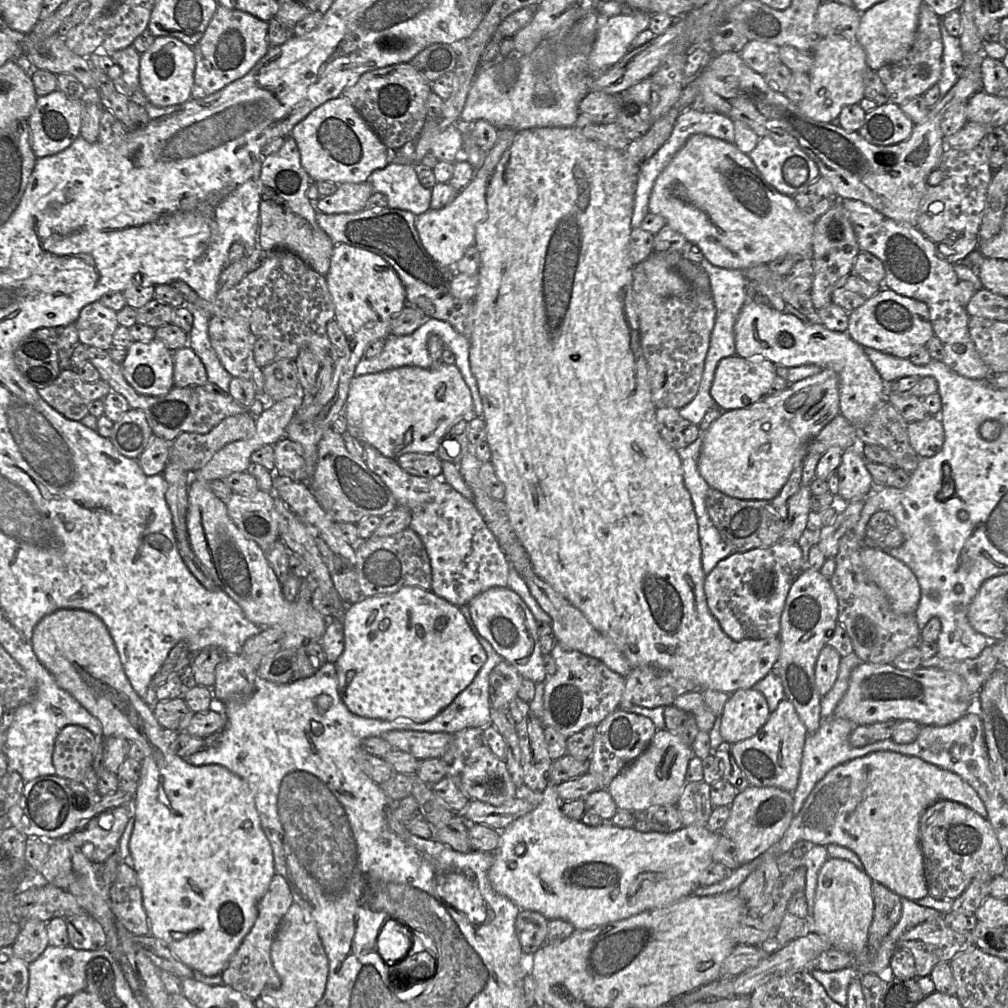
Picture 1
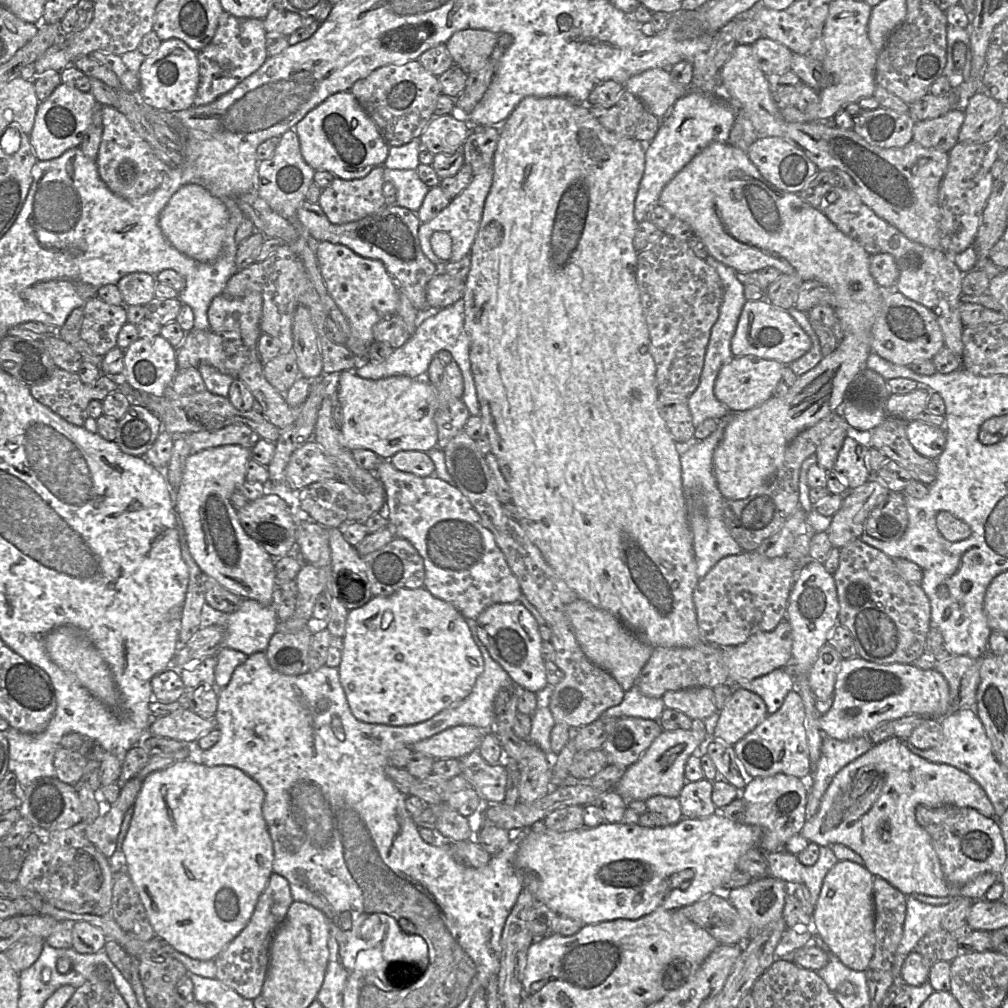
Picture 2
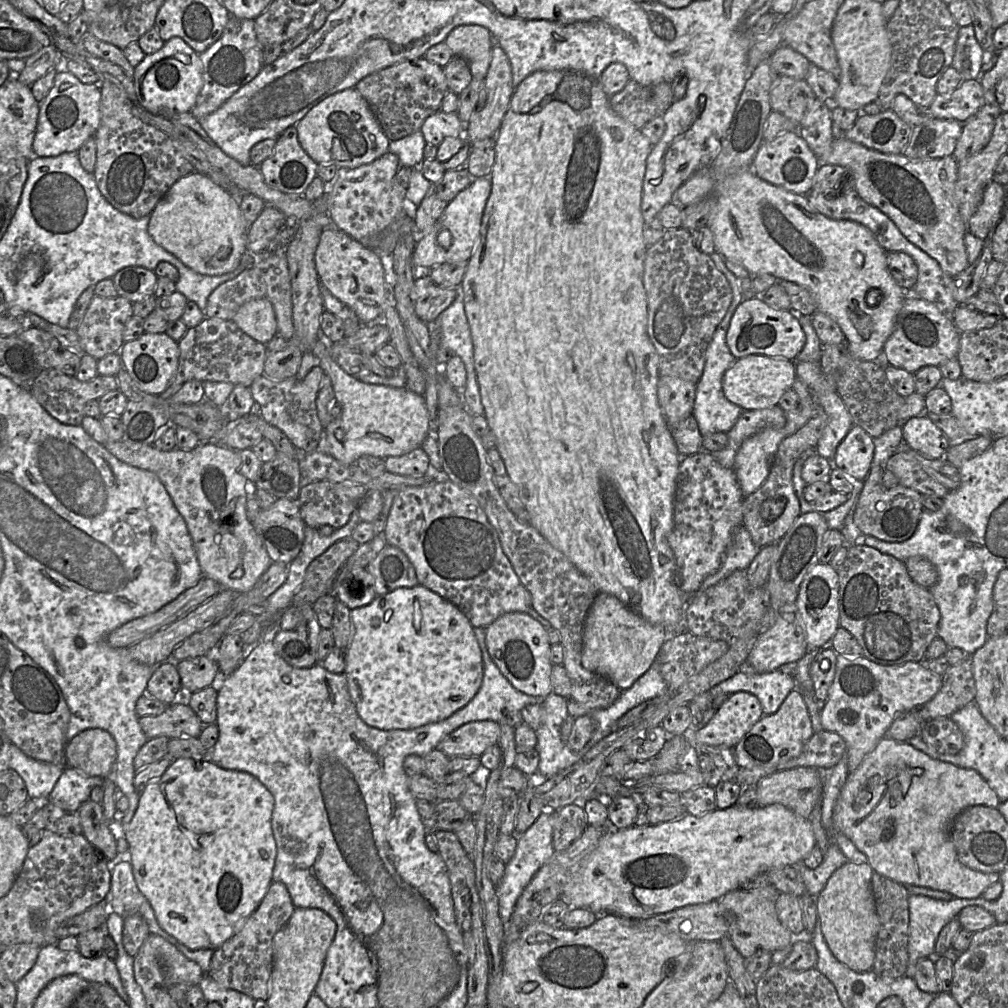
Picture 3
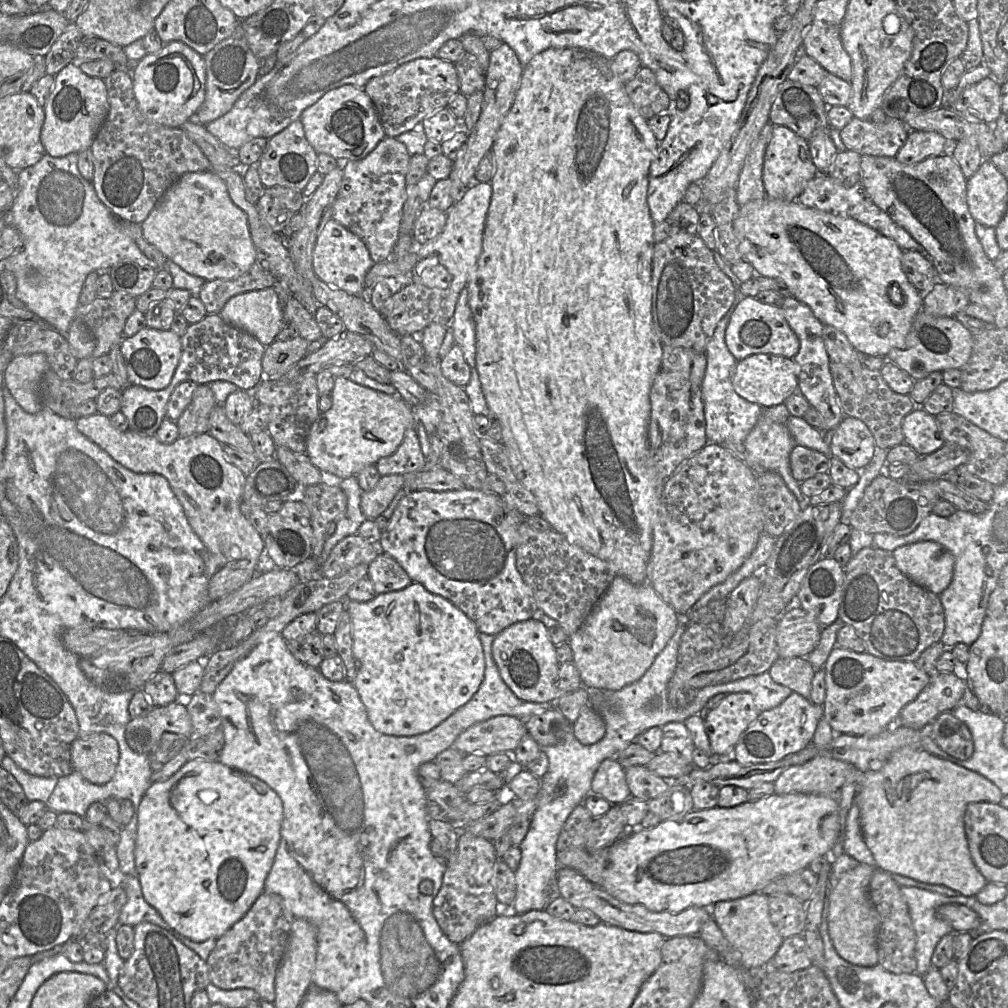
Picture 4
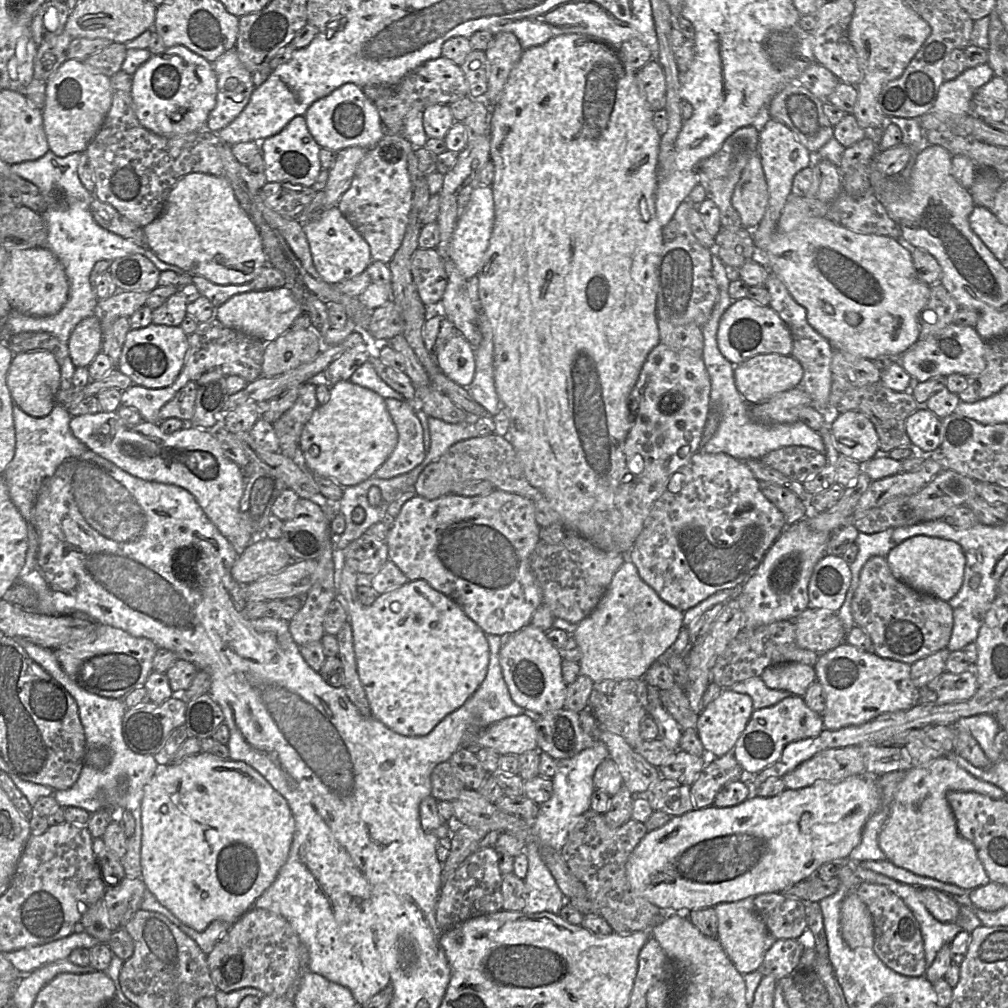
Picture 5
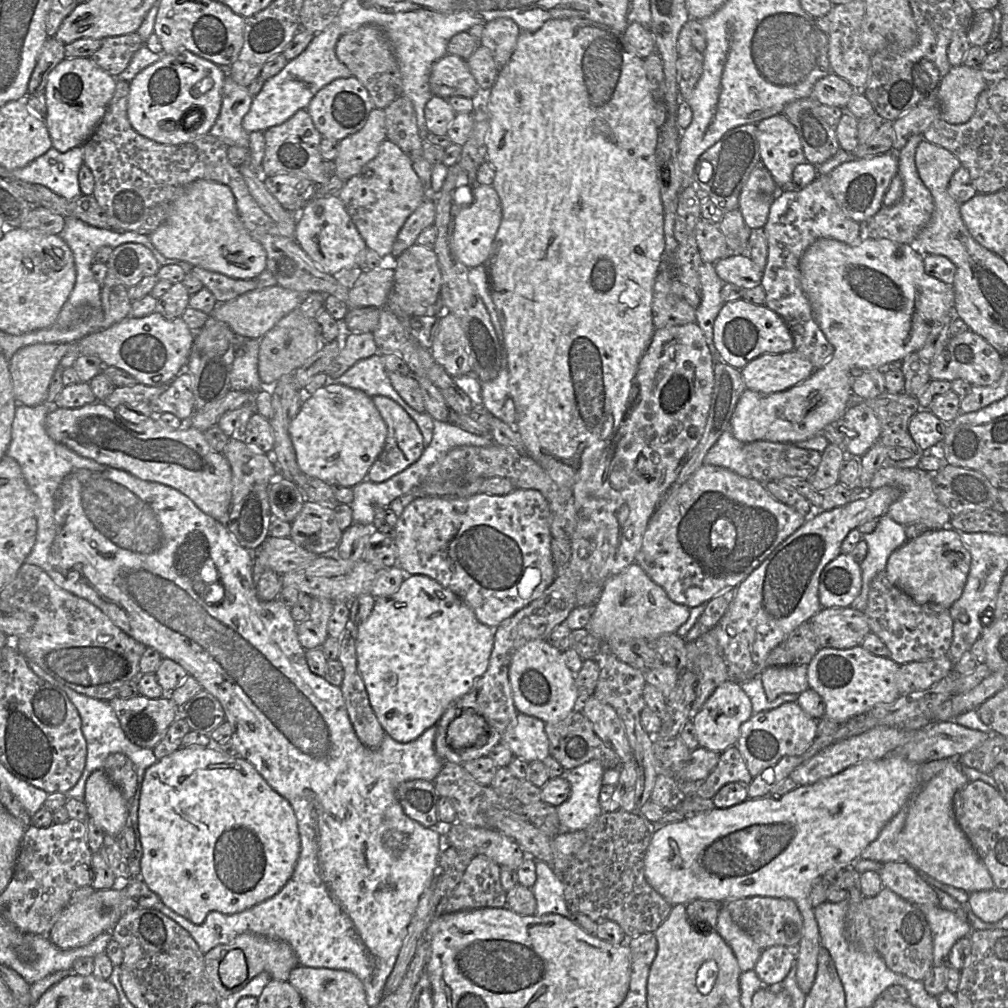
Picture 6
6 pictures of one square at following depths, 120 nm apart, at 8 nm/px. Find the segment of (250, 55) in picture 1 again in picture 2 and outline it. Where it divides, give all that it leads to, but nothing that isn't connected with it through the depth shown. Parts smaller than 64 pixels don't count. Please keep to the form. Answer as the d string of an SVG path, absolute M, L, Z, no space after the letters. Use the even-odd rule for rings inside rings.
M224 11L210 43L197 52L199 85L194 100L196 107L205 106L231 91L266 61L267 32L262 19L236 17Z

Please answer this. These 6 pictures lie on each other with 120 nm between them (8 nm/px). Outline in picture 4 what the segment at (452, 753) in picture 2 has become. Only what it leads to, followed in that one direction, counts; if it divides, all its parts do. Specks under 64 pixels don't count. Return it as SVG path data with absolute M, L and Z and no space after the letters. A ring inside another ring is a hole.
M501 715L472 725L456 738L452 747L465 755L512 754L526 735L524 720Z

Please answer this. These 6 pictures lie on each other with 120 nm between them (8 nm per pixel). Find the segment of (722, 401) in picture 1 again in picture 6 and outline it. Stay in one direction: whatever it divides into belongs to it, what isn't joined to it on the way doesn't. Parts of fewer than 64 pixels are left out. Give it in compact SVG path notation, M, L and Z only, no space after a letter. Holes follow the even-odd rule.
M795 350L763 354L740 370L745 387L759 394L786 391L809 378L815 368Z

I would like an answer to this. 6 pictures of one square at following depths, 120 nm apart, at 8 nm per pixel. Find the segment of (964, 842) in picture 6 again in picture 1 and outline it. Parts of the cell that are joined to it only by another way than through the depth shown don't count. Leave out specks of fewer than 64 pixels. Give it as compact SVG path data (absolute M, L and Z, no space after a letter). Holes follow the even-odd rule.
M892 751L871 752L837 765L819 780L783 834L771 848L775 857L788 852L799 841L827 846L838 844L853 851L861 860L864 871L901 898L916 901L928 895L920 846L920 817L934 802L950 800L967 806L982 817L987 810L977 792L958 774L939 768L918 757Z

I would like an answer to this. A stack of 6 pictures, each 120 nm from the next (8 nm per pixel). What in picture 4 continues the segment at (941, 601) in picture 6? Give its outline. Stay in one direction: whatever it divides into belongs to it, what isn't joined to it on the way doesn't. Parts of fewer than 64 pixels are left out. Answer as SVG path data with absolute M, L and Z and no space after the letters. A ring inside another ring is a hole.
M922 541L892 551L898 569L912 582L940 595L951 583L955 559L940 544Z

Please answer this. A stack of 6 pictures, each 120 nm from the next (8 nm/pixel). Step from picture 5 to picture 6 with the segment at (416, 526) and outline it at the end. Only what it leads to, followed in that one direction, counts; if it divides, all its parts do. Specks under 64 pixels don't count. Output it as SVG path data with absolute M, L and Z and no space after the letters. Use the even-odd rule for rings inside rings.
M515 488L506 495L478 493L466 498L420 496L405 507L394 527L397 564L406 575L420 574L437 581L461 598L480 622L496 628L539 598L555 580L550 524L549 503L534 489Z

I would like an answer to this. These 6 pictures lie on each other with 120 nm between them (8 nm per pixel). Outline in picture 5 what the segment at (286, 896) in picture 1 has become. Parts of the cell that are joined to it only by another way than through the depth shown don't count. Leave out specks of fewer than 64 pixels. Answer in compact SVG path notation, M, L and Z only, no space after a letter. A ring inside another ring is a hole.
M251 907L229 927L207 954L210 977L217 989L226 993L243 987L254 987L263 994L284 995L300 977L299 946L296 931L283 916L267 909ZM235 955L242 957L242 977L237 982L228 982L223 976L223 966Z

